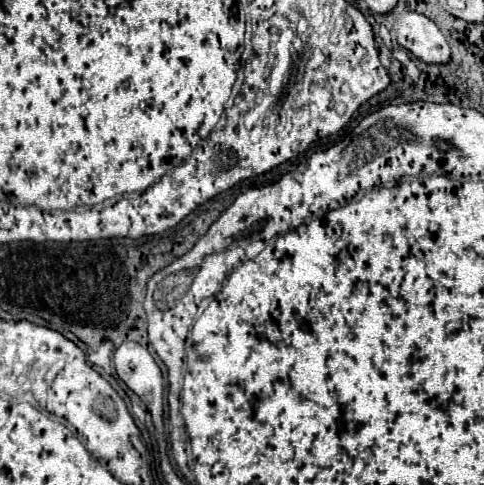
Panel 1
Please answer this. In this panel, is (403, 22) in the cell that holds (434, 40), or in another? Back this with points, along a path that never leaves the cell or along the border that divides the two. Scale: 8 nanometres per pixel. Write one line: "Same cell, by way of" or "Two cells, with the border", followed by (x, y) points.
Same cell, by way of (418, 30)

